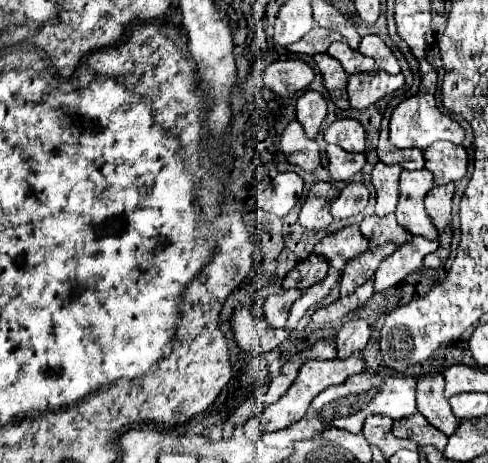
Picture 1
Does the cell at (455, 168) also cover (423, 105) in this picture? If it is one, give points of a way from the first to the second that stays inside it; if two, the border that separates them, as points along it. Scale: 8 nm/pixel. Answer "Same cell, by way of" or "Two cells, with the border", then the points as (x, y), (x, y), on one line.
Two cells, with the border (424, 151), (425, 148), (430, 148), (431, 144), (434, 144), (438, 141), (447, 141), (451, 144), (462, 145)

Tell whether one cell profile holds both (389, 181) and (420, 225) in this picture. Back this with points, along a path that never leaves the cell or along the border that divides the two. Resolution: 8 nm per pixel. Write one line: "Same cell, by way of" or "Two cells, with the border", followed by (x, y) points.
Two cells, with the border (395, 213), (400, 198), (400, 175), (404, 169)

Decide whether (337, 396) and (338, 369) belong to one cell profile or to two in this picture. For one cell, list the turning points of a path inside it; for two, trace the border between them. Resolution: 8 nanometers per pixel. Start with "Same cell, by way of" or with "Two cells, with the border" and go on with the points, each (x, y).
Two cells, with the border (279, 430), (291, 427), (295, 422), (302, 420), (306, 416), (311, 402), (323, 390), (332, 387), (332, 385), (343, 384), (351, 376), (365, 371)

